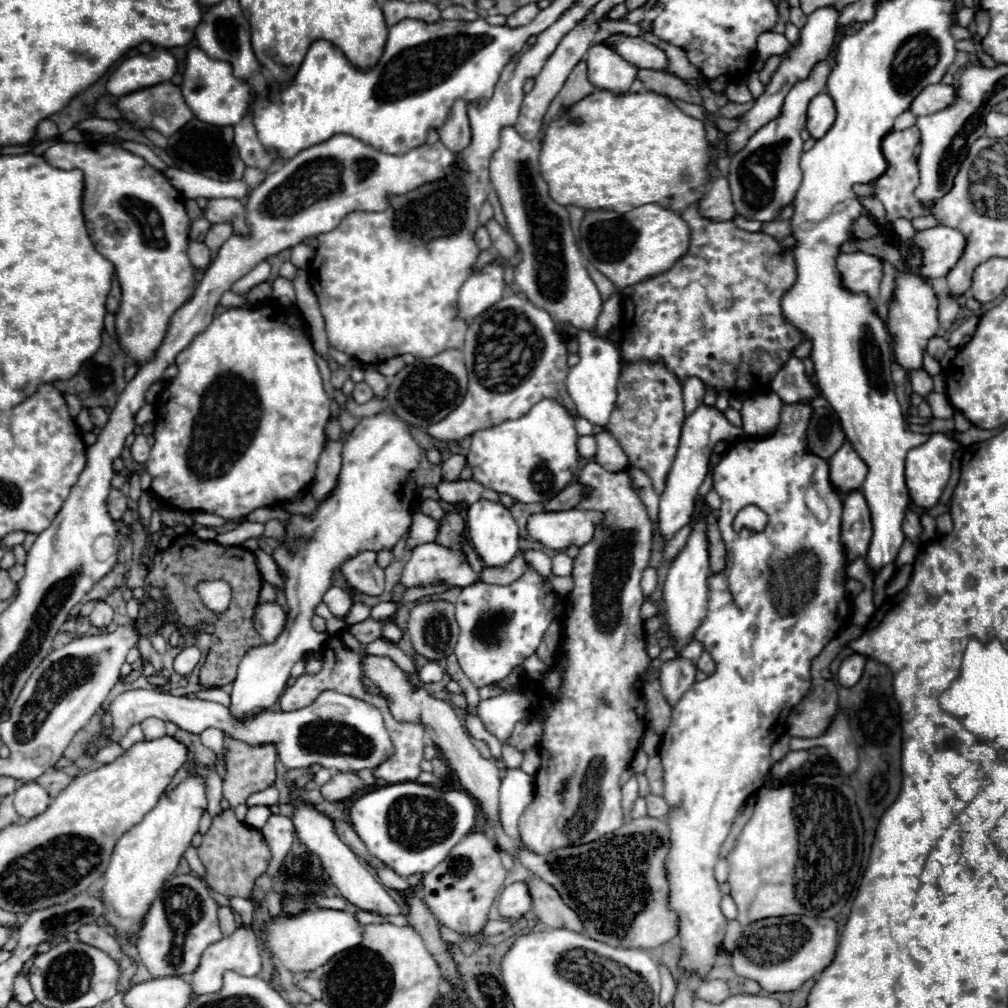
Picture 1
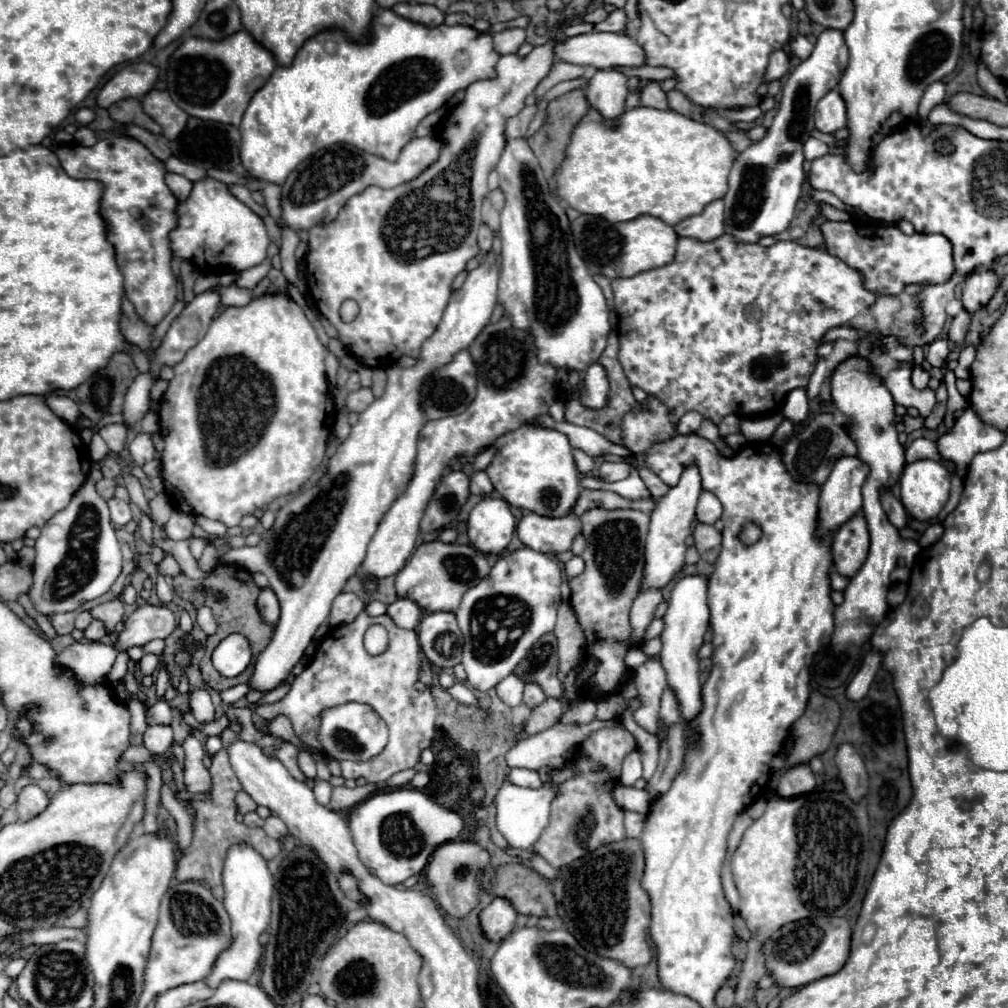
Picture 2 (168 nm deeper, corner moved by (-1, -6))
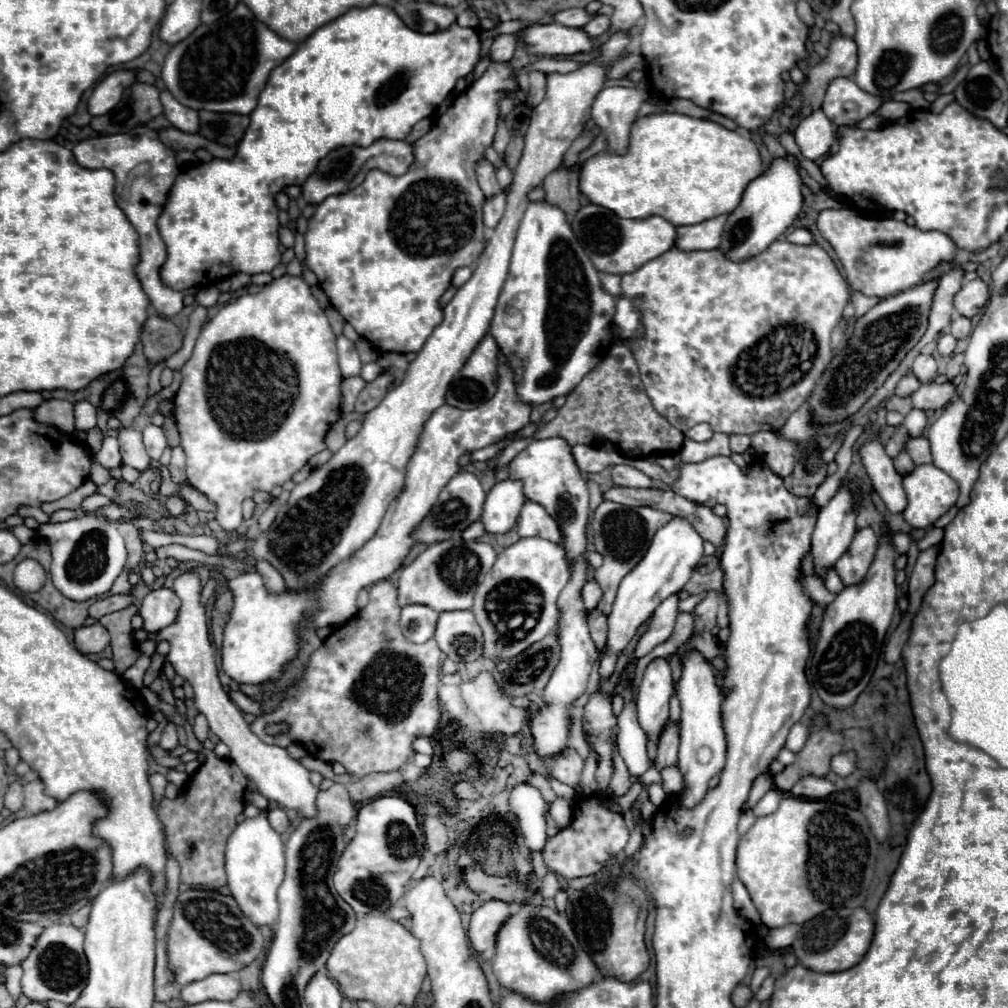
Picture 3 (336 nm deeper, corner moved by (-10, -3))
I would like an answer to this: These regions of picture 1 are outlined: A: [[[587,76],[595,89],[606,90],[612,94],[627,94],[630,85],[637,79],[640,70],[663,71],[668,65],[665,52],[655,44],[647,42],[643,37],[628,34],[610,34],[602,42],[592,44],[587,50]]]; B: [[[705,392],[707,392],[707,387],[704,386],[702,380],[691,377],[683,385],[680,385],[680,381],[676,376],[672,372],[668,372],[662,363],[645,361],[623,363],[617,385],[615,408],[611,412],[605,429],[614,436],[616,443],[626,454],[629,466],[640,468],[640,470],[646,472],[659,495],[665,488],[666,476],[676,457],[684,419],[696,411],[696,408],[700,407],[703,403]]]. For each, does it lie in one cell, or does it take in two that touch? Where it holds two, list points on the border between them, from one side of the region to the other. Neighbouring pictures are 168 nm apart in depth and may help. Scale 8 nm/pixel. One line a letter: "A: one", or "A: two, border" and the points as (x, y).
A: two, border (600, 42), (610, 47), (639, 70)
B: two, border (683, 385), (682, 399), (685, 416)

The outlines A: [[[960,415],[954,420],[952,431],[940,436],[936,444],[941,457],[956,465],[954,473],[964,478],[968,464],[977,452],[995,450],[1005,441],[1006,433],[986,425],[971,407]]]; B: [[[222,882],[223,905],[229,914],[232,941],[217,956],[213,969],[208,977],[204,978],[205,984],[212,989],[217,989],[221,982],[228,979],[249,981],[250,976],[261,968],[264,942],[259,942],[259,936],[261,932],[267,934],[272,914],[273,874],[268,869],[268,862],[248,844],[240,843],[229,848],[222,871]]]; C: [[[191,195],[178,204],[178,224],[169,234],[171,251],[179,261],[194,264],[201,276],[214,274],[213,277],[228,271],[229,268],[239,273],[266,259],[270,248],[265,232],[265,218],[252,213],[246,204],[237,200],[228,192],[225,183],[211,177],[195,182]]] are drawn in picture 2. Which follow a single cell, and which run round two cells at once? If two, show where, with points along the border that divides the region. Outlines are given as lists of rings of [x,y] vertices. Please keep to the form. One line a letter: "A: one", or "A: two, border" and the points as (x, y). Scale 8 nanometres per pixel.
A: one
B: one
C: one

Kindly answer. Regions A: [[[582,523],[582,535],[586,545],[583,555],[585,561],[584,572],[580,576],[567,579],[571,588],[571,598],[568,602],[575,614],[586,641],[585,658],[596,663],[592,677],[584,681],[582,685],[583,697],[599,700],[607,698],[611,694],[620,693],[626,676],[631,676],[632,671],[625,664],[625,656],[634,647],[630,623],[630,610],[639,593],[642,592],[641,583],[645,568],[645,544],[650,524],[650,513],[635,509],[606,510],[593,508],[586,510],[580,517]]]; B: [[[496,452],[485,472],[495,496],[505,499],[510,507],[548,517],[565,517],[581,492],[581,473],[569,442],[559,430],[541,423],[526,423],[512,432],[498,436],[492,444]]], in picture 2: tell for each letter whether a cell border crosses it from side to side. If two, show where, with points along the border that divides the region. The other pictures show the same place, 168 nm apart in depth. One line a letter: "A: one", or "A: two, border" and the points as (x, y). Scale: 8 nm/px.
A: one
B: one

